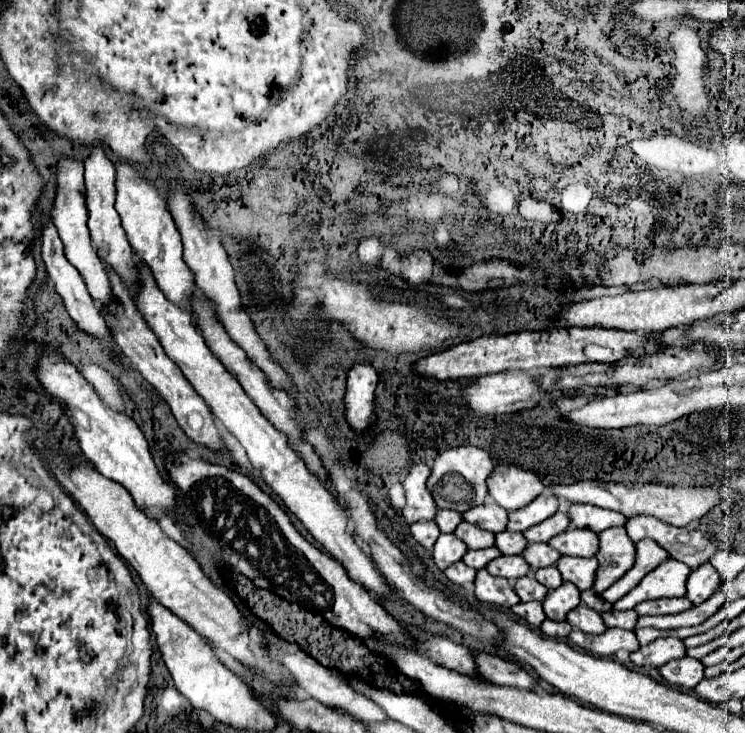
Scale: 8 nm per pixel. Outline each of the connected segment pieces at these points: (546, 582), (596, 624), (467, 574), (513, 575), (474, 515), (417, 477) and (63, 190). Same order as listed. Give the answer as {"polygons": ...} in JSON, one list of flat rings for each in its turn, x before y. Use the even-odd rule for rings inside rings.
{"polygons":[[[555,566,539,568,539,570,535,572,535,578,537,578,537,580,543,584,543,586,547,586,549,590,559,588,559,586,563,584,563,578,561,578,561,574,559,574,559,570,557,570]],[[579,604,577,608,573,608,569,614,567,614,567,622,573,626,573,628,579,628,587,634,603,634,607,628,605,628,605,622,601,618,599,612,595,612,593,608,585,606,585,604]],[[457,562,445,570,445,576,455,584,467,584,467,582,475,582,477,572,473,568,469,568,465,562]],[[501,556,493,562,489,562,489,566,485,568,489,574,493,576,501,576,507,580,517,580,529,574,529,564,525,562,523,556]],[[487,502,483,506,477,506,477,508,469,510,469,512,465,512,463,518,467,522,483,528,483,530,489,530,489,532,497,534,497,532,507,530,507,518,509,518,509,514,507,514,505,508,497,506,495,502]],[[413,464,407,480,403,482,407,498,407,504,403,508,403,518,407,520,407,524,413,524,417,520,433,520,437,514,437,504,427,490,429,474,431,468,427,464]],[[59,158,57,162,57,194,53,200,53,224,59,230,59,238,65,244,65,256,69,258,69,262,79,270,79,274,83,276,87,290,91,294,93,300,107,304,113,300,111,288,109,288,109,280,107,280,107,272,97,256,97,252,91,248,91,240,89,240,89,228,87,228,87,208,85,208,85,184,83,184,83,164,75,158]]]}

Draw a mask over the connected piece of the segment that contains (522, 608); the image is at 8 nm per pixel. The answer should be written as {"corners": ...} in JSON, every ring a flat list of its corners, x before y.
{"corners":[[521,602,521,604,513,606,511,612,513,612,515,616,519,616,521,620,525,620,527,624,535,626,535,628,539,628,541,622,547,618,545,612,543,612,541,602]]}

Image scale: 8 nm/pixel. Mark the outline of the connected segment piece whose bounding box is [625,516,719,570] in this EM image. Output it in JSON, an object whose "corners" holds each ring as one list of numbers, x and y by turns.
{"corners":[[651,516,627,518,625,530,633,542,645,538,655,540,661,548,669,552,671,558,687,564,691,570,709,562,711,556,719,550,719,540,713,534,689,528,675,528]]}

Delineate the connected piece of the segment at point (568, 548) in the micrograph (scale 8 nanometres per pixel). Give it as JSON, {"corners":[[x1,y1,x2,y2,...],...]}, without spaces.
{"corners":[[569,528,563,534,549,540,549,544,559,550,563,556,583,556,591,558,597,554,599,548,599,536,591,530,581,528]]}

